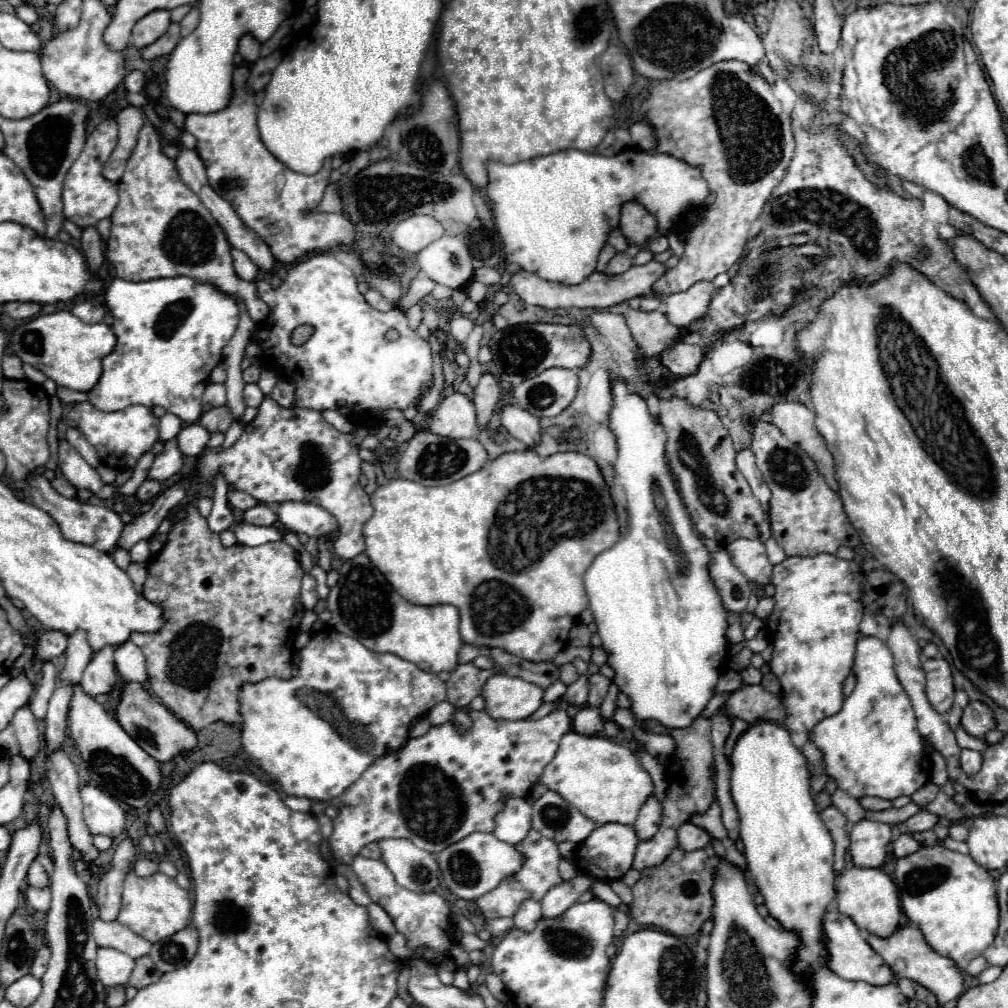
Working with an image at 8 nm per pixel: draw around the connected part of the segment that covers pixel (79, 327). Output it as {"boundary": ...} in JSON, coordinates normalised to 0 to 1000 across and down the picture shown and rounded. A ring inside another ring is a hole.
{"boundary":[[[60,308],[52,312],[40,312],[34,317],[16,323],[10,331],[10,341],[22,359],[32,361],[58,383],[87,389],[97,379],[101,371],[101,355],[113,347],[115,333],[103,319],[83,321],[71,310]]]}

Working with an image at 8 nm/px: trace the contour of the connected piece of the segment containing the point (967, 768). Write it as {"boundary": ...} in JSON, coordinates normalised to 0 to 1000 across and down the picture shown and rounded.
{"boundary":[[[954,744],[952,758],[954,758],[954,764],[956,764],[960,770],[966,770],[966,768],[972,766],[972,760],[974,760],[974,748],[968,746],[968,744]]]}

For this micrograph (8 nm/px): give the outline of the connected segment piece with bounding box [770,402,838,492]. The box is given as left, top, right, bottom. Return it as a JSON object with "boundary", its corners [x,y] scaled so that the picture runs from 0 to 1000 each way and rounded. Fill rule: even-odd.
{"boundary":[[[776,399],[766,407],[766,421],[770,421],[780,435],[792,440],[812,462],[813,470],[819,474],[821,482],[831,488],[831,478],[827,474],[827,454],[819,444],[817,435],[810,429],[810,413],[796,399]]]}

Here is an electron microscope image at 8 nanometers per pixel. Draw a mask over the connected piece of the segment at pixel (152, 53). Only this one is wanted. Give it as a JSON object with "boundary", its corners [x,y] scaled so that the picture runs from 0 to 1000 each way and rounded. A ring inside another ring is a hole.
{"boundary":[[[171,22],[169,28],[167,28],[167,32],[163,36],[159,36],[153,44],[149,44],[149,46],[145,46],[141,50],[141,56],[147,58],[147,60],[151,60],[151,58],[157,58],[157,56],[169,54],[173,50],[173,46],[177,44],[177,40],[179,40],[179,24]]]}

